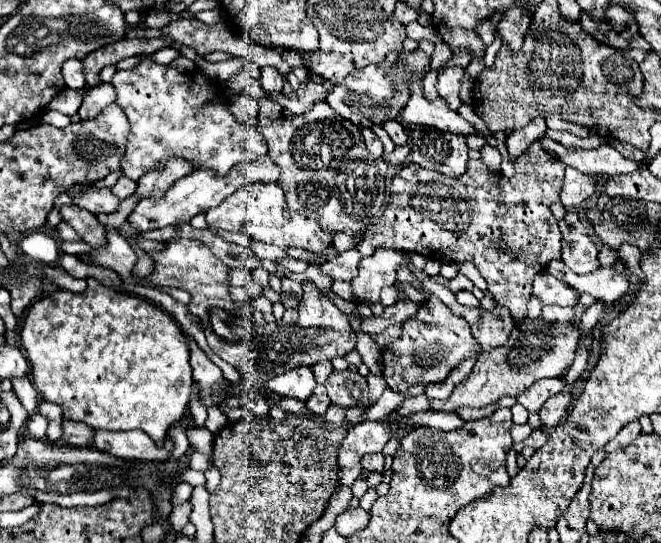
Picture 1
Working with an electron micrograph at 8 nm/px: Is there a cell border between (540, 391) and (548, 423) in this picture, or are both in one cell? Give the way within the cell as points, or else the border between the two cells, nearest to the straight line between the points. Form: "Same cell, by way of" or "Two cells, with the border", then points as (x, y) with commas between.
Two cells, with the border (538, 413), (539, 410), (543, 407), (543, 404), (549, 398), (552, 398), (553, 396), (560, 394), (566, 388), (566, 386)

